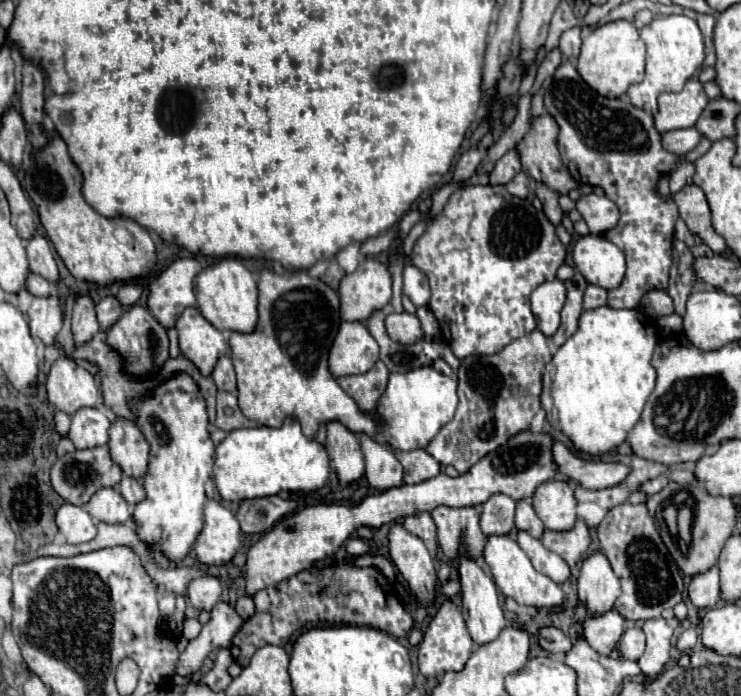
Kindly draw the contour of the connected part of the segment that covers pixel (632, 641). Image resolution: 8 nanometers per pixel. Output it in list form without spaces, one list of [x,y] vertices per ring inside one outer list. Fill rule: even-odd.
[[[632,625],[624,631],[622,639],[620,639],[620,653],[624,659],[632,659],[632,661],[638,661],[640,655],[644,653],[644,647],[646,647],[646,635],[640,627]]]

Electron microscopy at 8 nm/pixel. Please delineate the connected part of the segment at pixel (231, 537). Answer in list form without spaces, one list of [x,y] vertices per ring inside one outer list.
[[[214,499],[204,507],[204,529],[196,537],[194,551],[206,565],[220,565],[234,557],[240,547],[238,519]]]

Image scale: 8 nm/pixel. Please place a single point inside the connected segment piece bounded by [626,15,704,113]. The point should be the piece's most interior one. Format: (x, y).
(674, 48)

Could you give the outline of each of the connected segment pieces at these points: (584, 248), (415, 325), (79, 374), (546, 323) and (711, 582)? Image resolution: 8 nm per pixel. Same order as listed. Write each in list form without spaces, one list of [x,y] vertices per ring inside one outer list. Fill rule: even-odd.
[[[602,235],[580,237],[572,249],[572,259],[588,283],[604,289],[618,287],[626,271],[624,253]]]
[[[390,313],[386,317],[386,331],[388,335],[402,345],[412,345],[416,341],[420,341],[422,337],[422,329],[420,329],[420,321],[416,315],[410,313]]]
[[[68,357],[56,359],[50,367],[46,391],[50,403],[68,415],[82,407],[96,407],[100,397],[94,377]]]
[[[560,279],[546,281],[532,291],[530,295],[532,313],[538,321],[538,329],[546,337],[556,333],[560,325],[560,311],[562,311],[564,301],[566,301],[566,287]]]
[[[710,567],[708,571],[694,575],[688,585],[688,595],[696,607],[714,607],[720,599],[720,575],[718,567]]]

